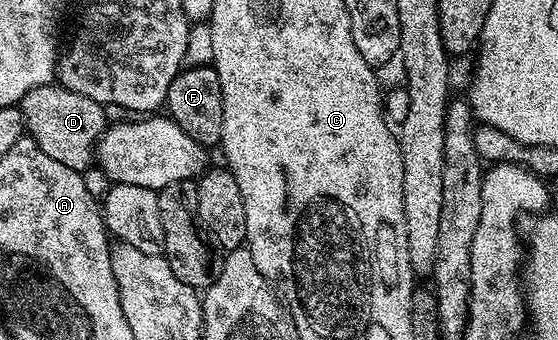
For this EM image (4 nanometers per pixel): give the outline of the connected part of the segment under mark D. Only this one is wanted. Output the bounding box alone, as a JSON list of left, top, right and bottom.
[18,82,106,174]

